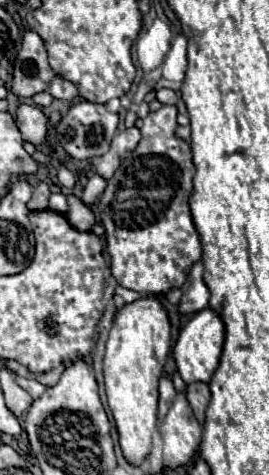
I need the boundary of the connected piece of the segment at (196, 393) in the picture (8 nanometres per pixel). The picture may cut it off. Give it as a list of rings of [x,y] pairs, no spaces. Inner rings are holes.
[[[194,382],[188,386],[188,400],[190,400],[190,406],[192,406],[192,412],[194,416],[204,422],[204,412],[206,412],[206,406],[210,402],[210,388],[206,382]]]

